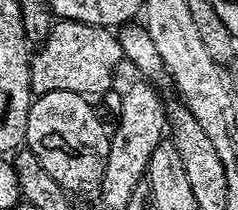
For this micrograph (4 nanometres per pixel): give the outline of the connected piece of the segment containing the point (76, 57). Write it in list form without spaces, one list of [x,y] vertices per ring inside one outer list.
[[[56,19],[52,23],[50,35],[38,45],[38,48],[39,53],[36,51],[30,57],[31,90],[35,94],[52,92],[53,90],[69,90],[88,98],[102,97],[103,93],[112,91],[117,66],[124,63],[121,42],[112,29],[93,26],[76,20]]]

